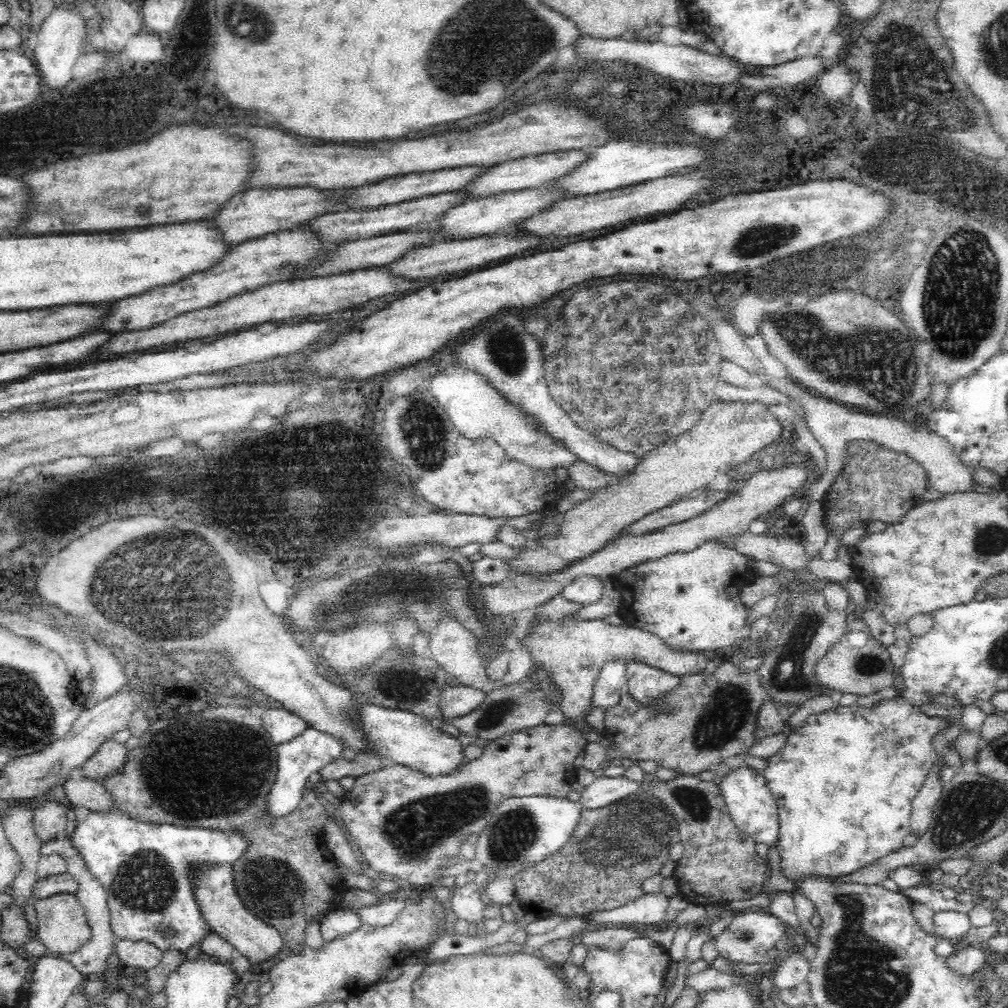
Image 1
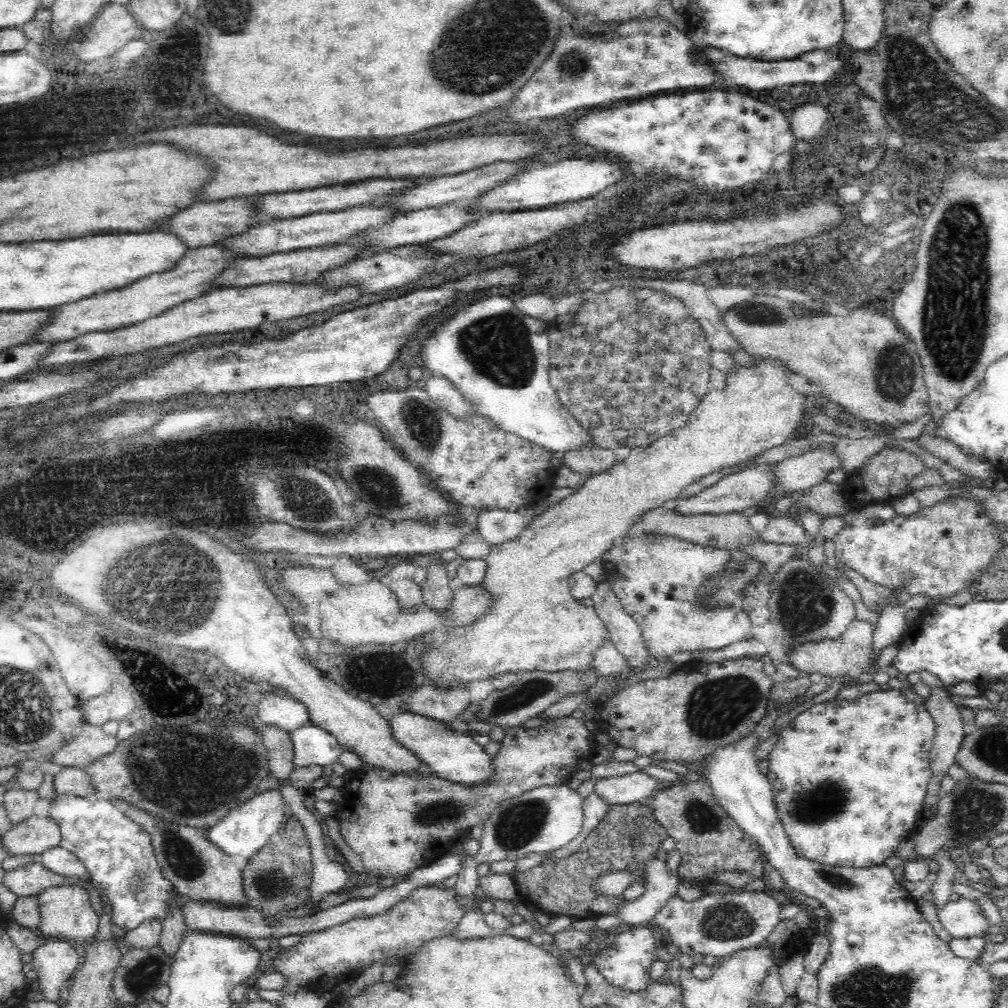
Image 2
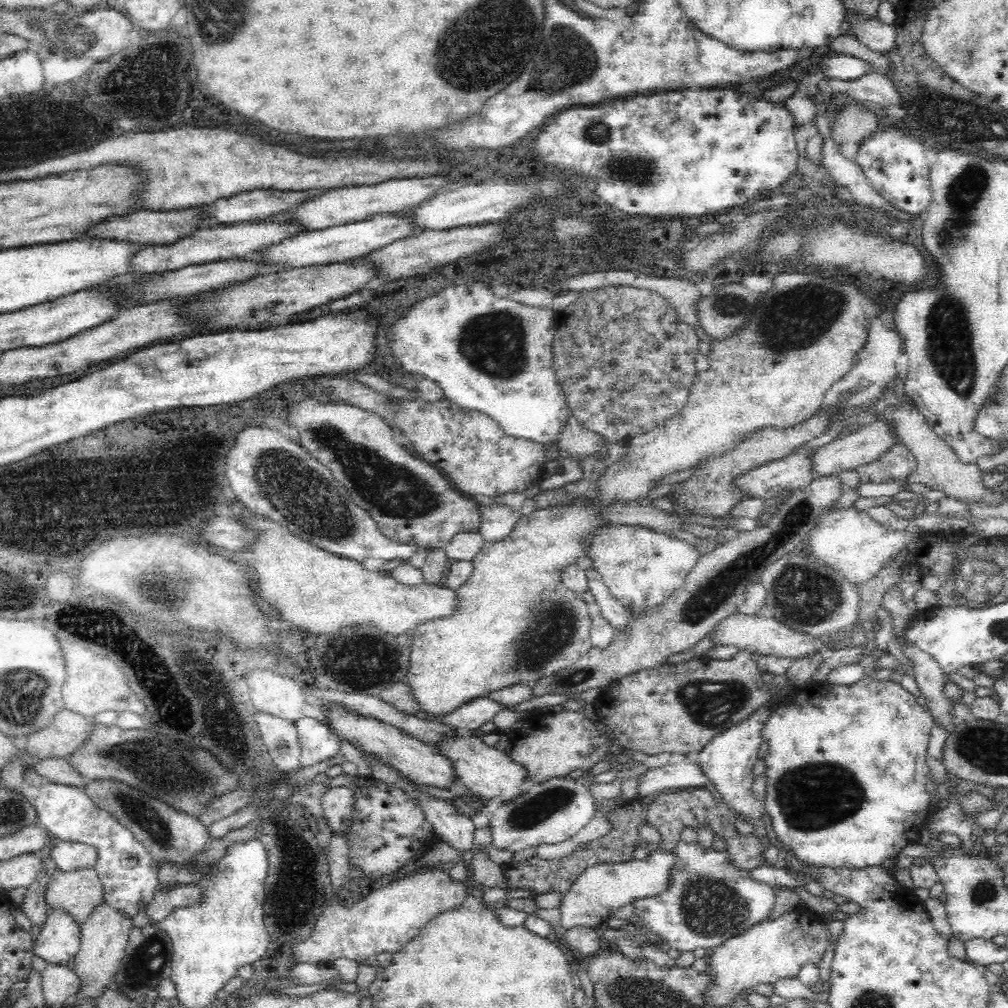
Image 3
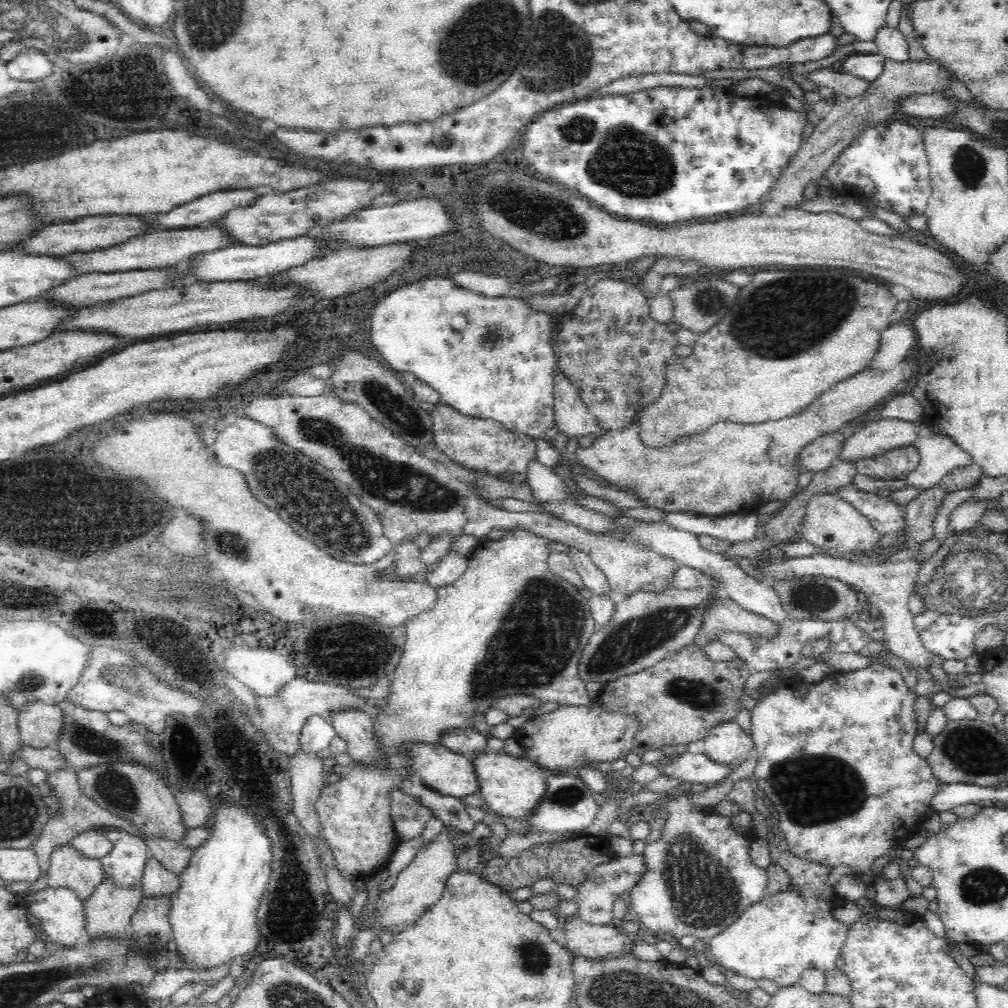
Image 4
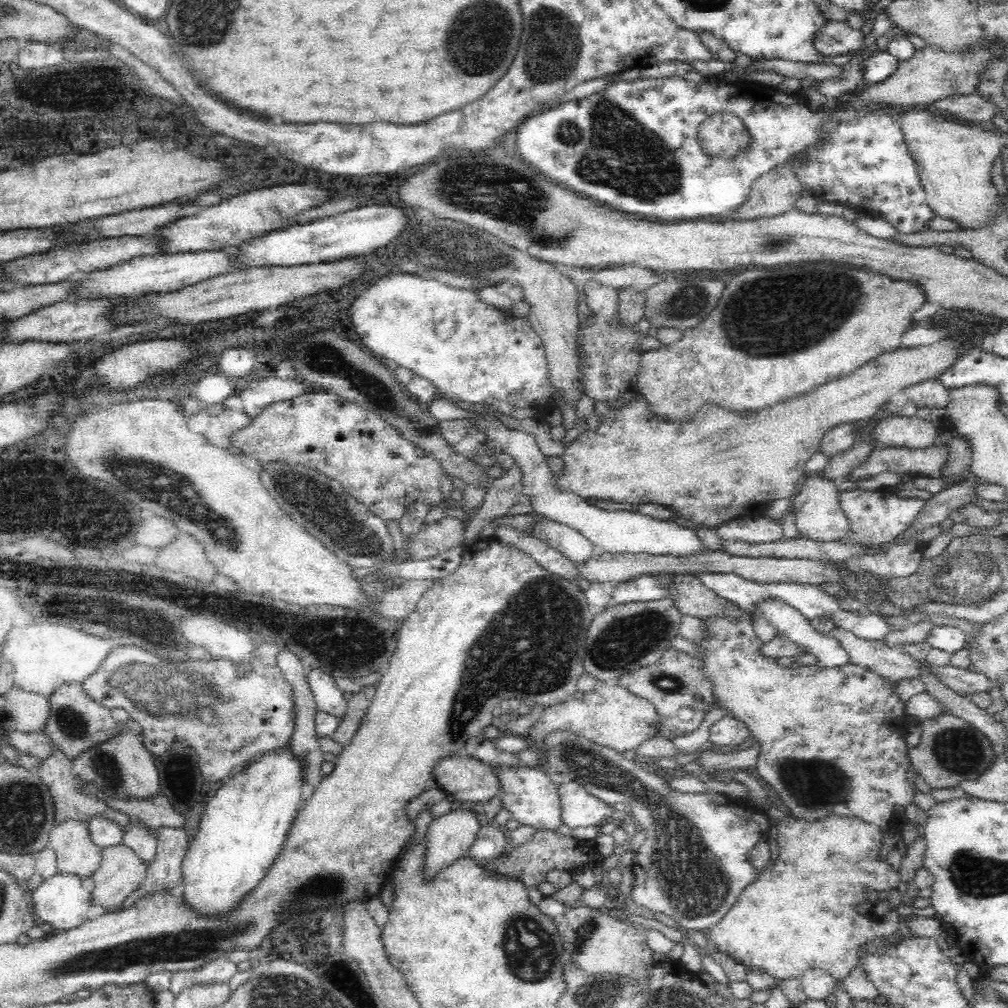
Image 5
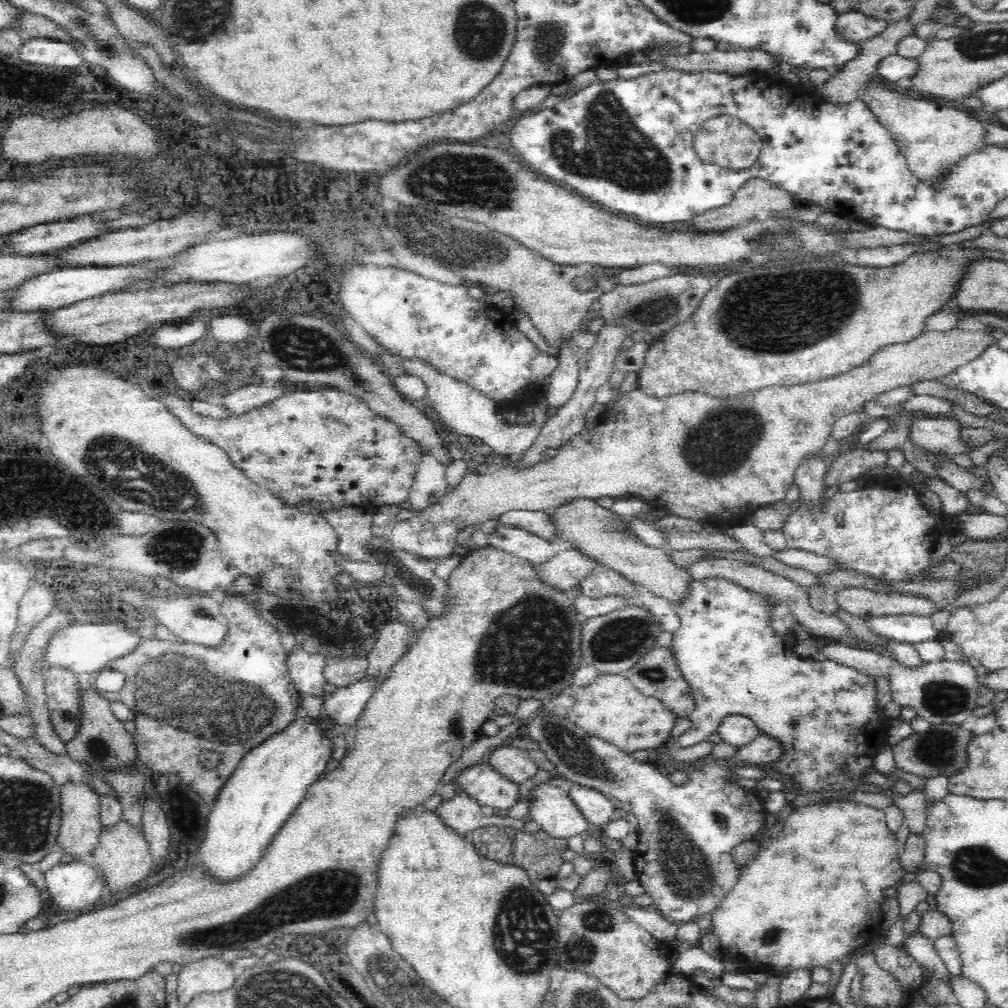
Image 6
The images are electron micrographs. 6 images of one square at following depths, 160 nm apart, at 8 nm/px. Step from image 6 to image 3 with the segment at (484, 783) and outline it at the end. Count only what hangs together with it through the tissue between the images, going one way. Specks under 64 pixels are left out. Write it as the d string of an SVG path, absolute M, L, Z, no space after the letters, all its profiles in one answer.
M332 706L332 708L324 708L323 710L330 717L330 726L340 740L346 740L356 748L362 747L364 751L376 753L376 757L394 765L412 782L418 782L422 786L440 788L440 790L448 790L457 783L458 777L456 777L452 760L448 759L448 756L444 755L444 752L435 745L411 738L391 724L369 718L360 718L340 707Z

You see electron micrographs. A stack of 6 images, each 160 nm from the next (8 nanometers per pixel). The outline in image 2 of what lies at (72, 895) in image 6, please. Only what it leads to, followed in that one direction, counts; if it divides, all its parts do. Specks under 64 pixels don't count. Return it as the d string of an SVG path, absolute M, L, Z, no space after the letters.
M50 936L34 950L29 969L37 972L38 982L42 984L41 988L45 995L45 1000L56 1003L59 997L64 996L71 980L70 976L78 968L81 959L76 954L76 948L70 944L69 940L64 940L62 937Z

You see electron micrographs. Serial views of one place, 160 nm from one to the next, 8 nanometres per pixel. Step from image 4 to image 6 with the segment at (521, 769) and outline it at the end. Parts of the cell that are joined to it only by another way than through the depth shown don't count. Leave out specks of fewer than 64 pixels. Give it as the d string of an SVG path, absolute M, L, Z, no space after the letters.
M548 782L534 786L529 792L528 815L550 837L568 840L588 831L598 833L584 817L569 791Z

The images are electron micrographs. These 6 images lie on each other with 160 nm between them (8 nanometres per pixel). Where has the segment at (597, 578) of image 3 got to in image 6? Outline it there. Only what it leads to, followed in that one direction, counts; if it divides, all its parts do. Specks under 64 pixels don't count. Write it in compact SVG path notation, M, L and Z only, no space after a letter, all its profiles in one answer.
M510 510L500 514L497 520L498 525L518 527L546 540L557 538L553 534L553 526L548 521L548 513L543 510Z

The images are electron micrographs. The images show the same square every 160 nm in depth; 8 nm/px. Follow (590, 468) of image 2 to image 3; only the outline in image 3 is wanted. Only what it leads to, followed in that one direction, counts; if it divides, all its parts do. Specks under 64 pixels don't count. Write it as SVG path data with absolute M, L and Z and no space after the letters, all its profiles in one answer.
M570 412L558 433L556 444L560 450L584 459L587 456L602 452L606 441L601 434L591 431L586 425L582 425L578 418Z

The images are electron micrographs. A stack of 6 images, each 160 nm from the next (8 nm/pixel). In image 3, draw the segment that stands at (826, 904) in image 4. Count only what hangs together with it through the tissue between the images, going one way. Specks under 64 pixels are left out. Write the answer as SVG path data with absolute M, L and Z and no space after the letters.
M800 903L794 910L782 912L778 918L764 918L744 932L729 937L709 951L709 968L715 986L709 993L711 1004L730 1004L736 996L745 996L758 984L774 984L781 978L796 978L806 965L819 966L830 944L830 930L822 918Z

